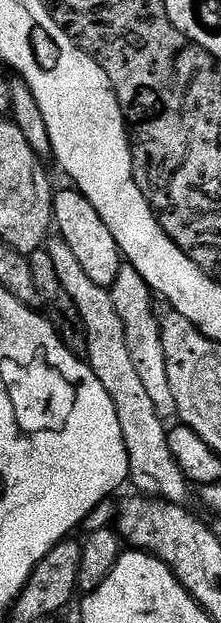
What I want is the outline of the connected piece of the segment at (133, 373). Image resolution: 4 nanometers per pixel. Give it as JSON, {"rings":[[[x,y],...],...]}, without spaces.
{"rings":[[[62,238],[48,239],[45,247],[49,258],[53,258],[57,278],[61,286],[65,286],[65,294],[69,294],[79,315],[79,323],[87,334],[85,359],[97,374],[101,386],[105,386],[105,394],[113,398],[117,422],[121,422],[121,434],[125,438],[125,450],[129,454],[130,483],[135,483],[142,495],[168,500],[170,504],[183,504],[186,501],[189,479],[170,452],[168,425],[163,425],[166,424],[164,417],[157,414],[157,406],[153,406],[153,401],[137,374],[137,366],[133,366],[133,358],[129,358],[125,326],[117,314],[117,306],[110,291],[97,286],[93,278],[85,274],[85,266],[77,262],[73,250],[69,250]]]}

